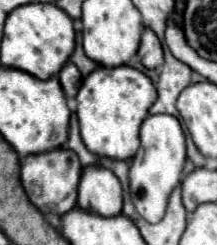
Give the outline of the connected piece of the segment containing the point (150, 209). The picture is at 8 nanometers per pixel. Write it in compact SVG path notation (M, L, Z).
M147 115L141 123L141 147L135 153L131 167L129 167L129 179L131 179L131 201L137 209L137 213L147 219L149 223L159 223L165 215L167 199L171 191L181 181L181 171L185 165L185 135L181 129L181 123L173 115Z

